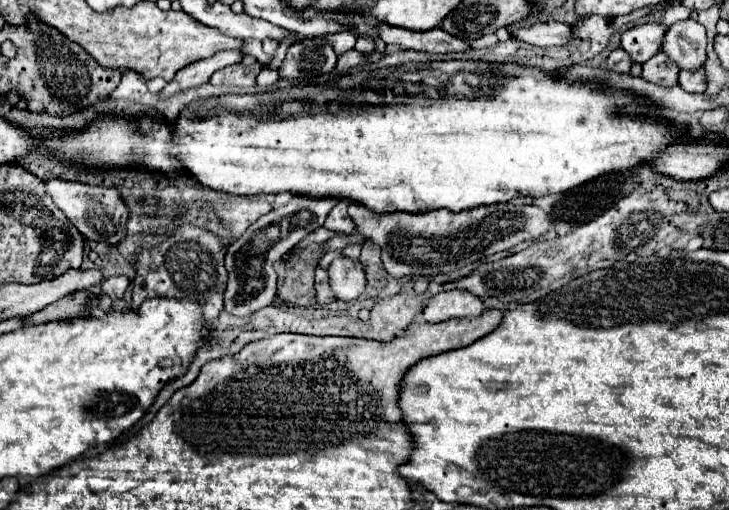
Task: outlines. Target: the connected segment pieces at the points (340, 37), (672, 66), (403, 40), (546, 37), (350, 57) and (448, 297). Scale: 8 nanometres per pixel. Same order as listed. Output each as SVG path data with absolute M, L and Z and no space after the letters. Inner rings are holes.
M339 32L335 36L325 36L325 38L331 40L337 56L343 54L343 52L347 52L347 50L351 50L355 46L355 40L357 40L357 36L353 32Z
M663 52L655 54L651 60L643 64L641 78L659 86L675 86L679 76L679 66Z
M377 22L377 34L383 38L383 42L389 46L399 46L403 50L421 50L421 52L433 52L433 54L451 54L467 50L469 44L465 40L459 40L457 36L451 36L443 28L431 28L425 32L413 32L407 28L397 28L385 22Z
M553 20L551 22L535 22L529 28L513 30L511 38L533 44L533 46L541 46L541 48L561 46L561 44L567 44L567 40L571 38L571 26L553 22Z
M351 50L343 56L339 56L339 62L337 62L337 70L353 70L355 66L359 66L363 62L363 54L357 52L357 50Z
M449 290L449 292L439 292L435 294L425 310L423 318L427 322L443 322L451 318L467 318L467 316L479 316L485 312L485 304L471 292L467 290Z

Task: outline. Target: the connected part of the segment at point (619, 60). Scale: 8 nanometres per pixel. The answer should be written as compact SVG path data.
M617 48L617 50L613 50L613 52L609 54L609 58L607 58L607 62L605 62L605 64L607 64L613 72L629 74L633 60L629 58L629 54L627 54L623 48Z

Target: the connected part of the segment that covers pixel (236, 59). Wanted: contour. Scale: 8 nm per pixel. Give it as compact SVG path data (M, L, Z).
M223 50L223 52L217 52L215 56L211 56L207 60L199 60L195 64L189 64L175 74L175 78L165 86L165 90L159 96L169 98L177 90L187 90L187 88L205 84L205 82L209 82L213 72L217 72L229 64L239 64L243 60L243 56L245 54L241 50Z

